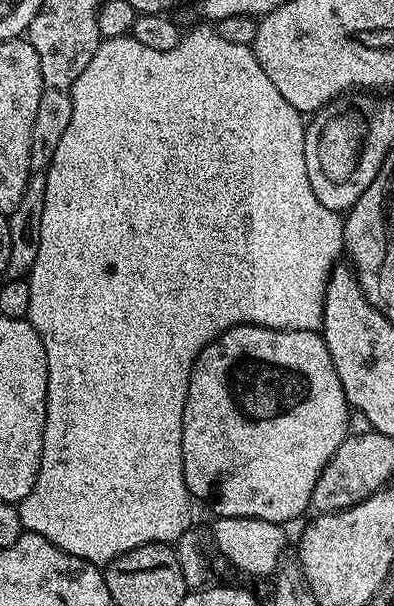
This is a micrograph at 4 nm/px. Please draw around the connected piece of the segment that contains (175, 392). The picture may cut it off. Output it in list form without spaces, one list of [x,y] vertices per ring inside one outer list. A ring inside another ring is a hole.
[[[200,24],[204,25],[190,30],[189,33],[187,30],[181,36],[180,42],[170,51],[154,51],[151,47],[138,43],[138,39],[134,39],[130,35],[101,40],[98,51],[94,51],[94,59],[90,59],[90,63],[86,63],[86,71],[82,71],[82,75],[78,75],[72,88],[70,124],[66,126],[66,132],[62,134],[62,140],[58,143],[58,148],[54,150],[54,159],[50,159],[48,164],[46,191],[42,203],[42,223],[40,224],[42,239],[38,243],[38,259],[34,259],[32,272],[26,277],[30,287],[30,311],[26,320],[32,324],[34,331],[38,331],[38,335],[46,347],[48,402],[46,403],[46,423],[44,424],[38,479],[34,479],[34,487],[30,491],[30,495],[26,495],[26,499],[22,499],[18,503],[20,524],[27,532],[42,535],[47,541],[54,543],[54,547],[58,547],[70,555],[78,555],[78,559],[86,559],[90,564],[101,567],[107,566],[109,561],[120,557],[126,551],[132,551],[134,547],[176,543],[189,532],[188,524],[192,521],[193,502],[190,500],[182,467],[182,419],[184,418],[184,400],[188,394],[190,375],[200,352],[211,341],[218,339],[218,335],[222,335],[227,329],[232,329],[236,325],[261,325],[267,329],[297,329],[298,331],[323,330],[326,283],[332,272],[332,266],[337,264],[345,252],[344,217],[330,211],[330,207],[322,207],[322,203],[318,203],[318,199],[314,195],[314,187],[310,187],[310,175],[306,175],[305,118],[297,109],[290,107],[290,103],[286,103],[286,99],[282,99],[278,87],[274,87],[274,83],[270,83],[270,78],[266,76],[266,71],[262,71],[258,59],[253,55],[249,46],[242,43],[229,43],[226,39],[222,39],[222,35],[218,35],[218,31],[211,24]]]

